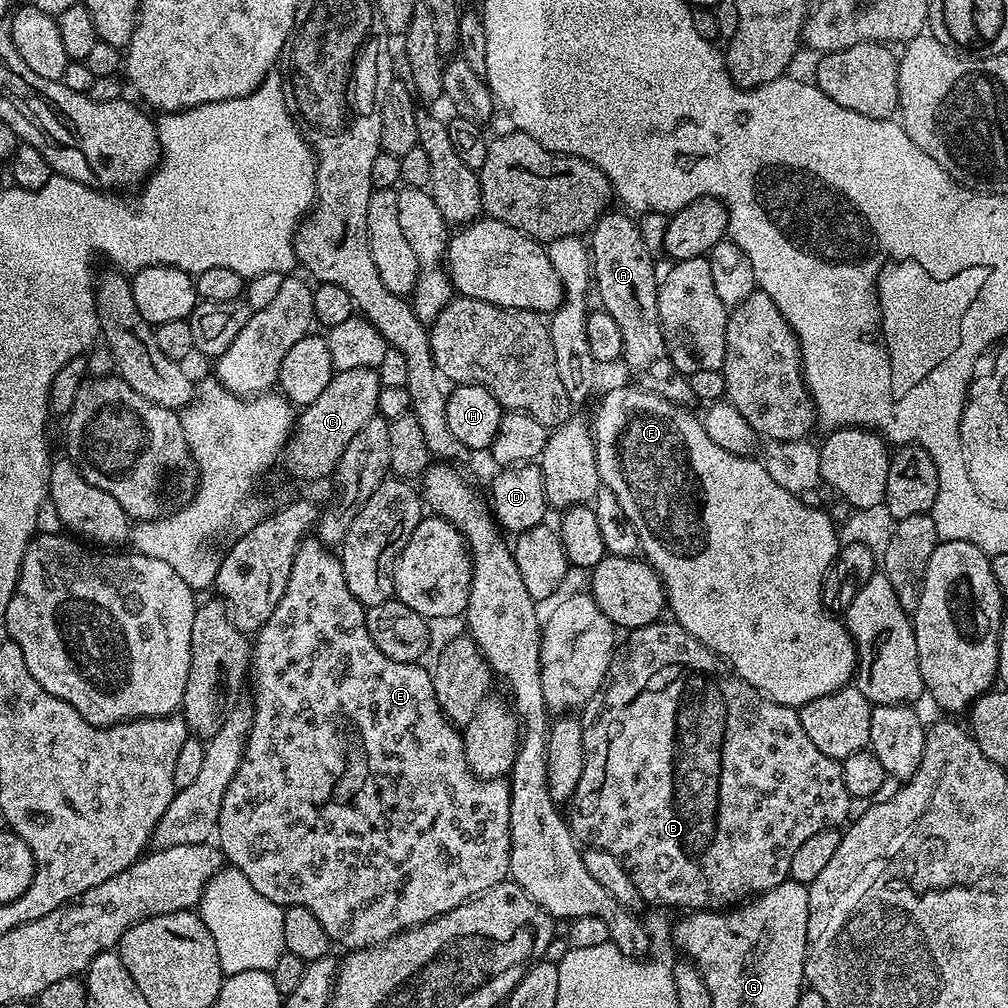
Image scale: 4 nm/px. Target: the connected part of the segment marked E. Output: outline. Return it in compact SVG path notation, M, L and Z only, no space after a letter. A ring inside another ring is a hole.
M318 538L301 540L300 549L294 554L294 566L290 566L290 582L286 582L286 594L282 594L278 606L274 606L274 614L270 614L270 618L266 618L266 622L255 632L254 639L251 641L250 688L252 684L252 692L256 695L256 708L254 704L250 712L248 741L244 747L244 757L234 778L230 778L230 786L226 790L226 796L222 798L222 808L216 823L218 847L223 859L231 867L237 868L246 878L250 878L250 886L254 886L254 890L258 890L258 894L262 894L262 898L270 898L270 902L281 906L293 904L310 910L310 914L314 914L314 918L318 918L318 922L322 922L329 941L336 943L337 940L338 943L345 944L345 949L348 950L371 948L373 944L386 942L391 936L397 936L408 928L416 928L420 924L430 922L434 918L462 906L467 900L473 900L474 897L482 895L486 890L505 883L510 876L508 867L510 866L510 794L512 790L509 781L504 778L481 780L480 777L472 773L466 762L466 750L461 729L453 724L441 710L438 698L435 697L431 671L427 667L426 669L420 668L419 663L407 664L406 662L394 662L394 658L386 658L386 654L382 654L382 650L378 650L378 646L374 646L374 638L370 638L370 630L366 630L365 611L364 605L358 602L358 598L354 598L354 594L350 594L350 586L346 586L346 574L340 565L339 555Z

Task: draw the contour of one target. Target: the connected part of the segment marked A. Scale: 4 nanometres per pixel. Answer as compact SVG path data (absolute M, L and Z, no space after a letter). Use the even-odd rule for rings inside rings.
M619 211L603 212L590 233L591 275L594 277L595 295L596 292L600 295L599 307L608 312L614 322L618 322L618 330L622 330L622 364L632 375L631 383L675 404L691 405L694 397L688 385L688 376L677 370L674 362L670 362L666 338L662 338L656 297L658 272L656 276L648 244L639 226L631 220L633 217L627 211Z

